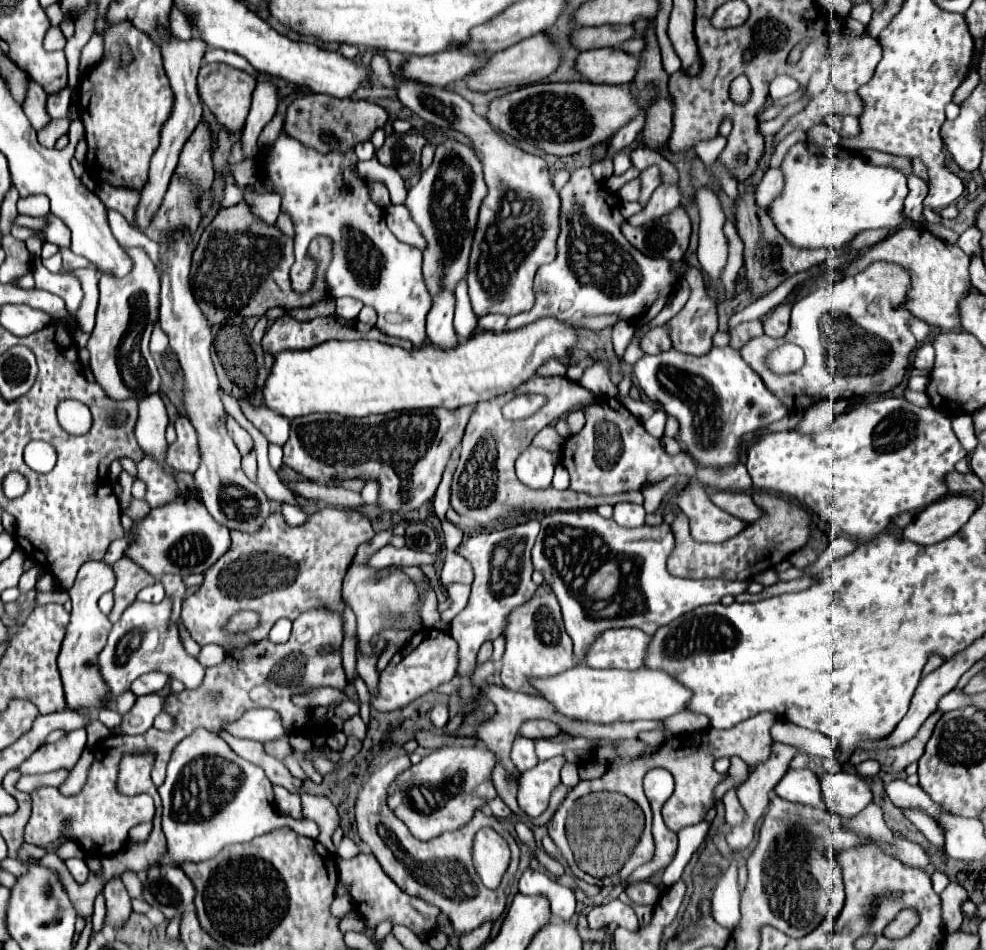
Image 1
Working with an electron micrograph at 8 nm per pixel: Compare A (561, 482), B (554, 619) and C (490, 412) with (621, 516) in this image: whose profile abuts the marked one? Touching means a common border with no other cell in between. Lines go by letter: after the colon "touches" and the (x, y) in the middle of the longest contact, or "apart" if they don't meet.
A: apart
B: apart
C: touches (628, 502)

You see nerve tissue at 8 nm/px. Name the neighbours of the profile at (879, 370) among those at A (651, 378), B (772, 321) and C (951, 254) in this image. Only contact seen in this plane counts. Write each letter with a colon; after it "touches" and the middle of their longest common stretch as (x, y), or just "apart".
A: touches (763, 381)
B: touches (788, 326)
C: touches (874, 262)

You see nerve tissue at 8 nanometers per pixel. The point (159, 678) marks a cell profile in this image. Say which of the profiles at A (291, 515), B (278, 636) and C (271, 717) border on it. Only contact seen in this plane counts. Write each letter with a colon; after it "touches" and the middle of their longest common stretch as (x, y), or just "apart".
A: apart
B: apart
C: apart

